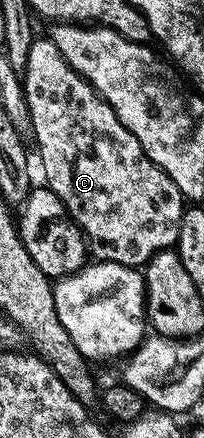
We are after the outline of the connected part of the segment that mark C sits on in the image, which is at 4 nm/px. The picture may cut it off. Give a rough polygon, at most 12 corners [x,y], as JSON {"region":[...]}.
{"region":[[37,36],[22,74],[47,188],[96,261],[143,267],[186,202]]}

